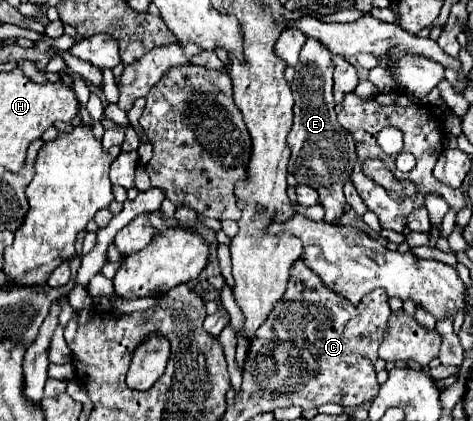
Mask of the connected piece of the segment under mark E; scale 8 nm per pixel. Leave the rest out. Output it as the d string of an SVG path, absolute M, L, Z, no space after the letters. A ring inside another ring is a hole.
M307 40L301 48L291 90L295 96L295 120L287 136L287 144L291 148L289 172L297 182L305 182L311 188L317 186L321 204L325 208L325 220L335 224L345 214L343 186L351 178L353 166L357 162L357 146L353 136L337 122L337 114L333 110L333 62L329 52L325 52L317 40Z

